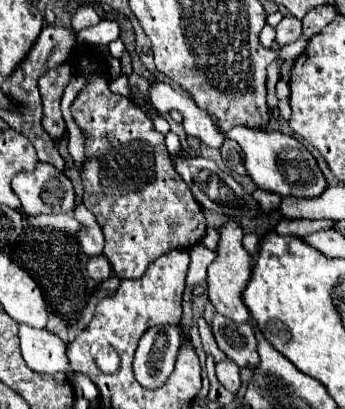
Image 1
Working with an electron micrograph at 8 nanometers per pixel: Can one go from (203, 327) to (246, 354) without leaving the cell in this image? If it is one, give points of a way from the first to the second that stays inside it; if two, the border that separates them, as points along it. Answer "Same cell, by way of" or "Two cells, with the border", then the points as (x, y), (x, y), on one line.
Two cells, with the border (210, 325), (213, 338), (216, 340), (216, 343), (218, 344), (220, 351), (223, 351), (226, 354), (226, 358)

